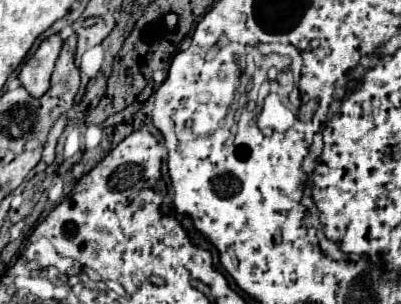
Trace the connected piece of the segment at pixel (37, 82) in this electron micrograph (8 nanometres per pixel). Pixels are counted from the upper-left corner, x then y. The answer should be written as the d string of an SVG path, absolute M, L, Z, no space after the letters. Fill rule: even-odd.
M53 34L39 44L39 48L29 60L25 60L19 72L19 82L31 96L39 98L47 92L49 78L51 78L55 60L61 52L61 46L63 46L63 40L59 38L59 34Z

